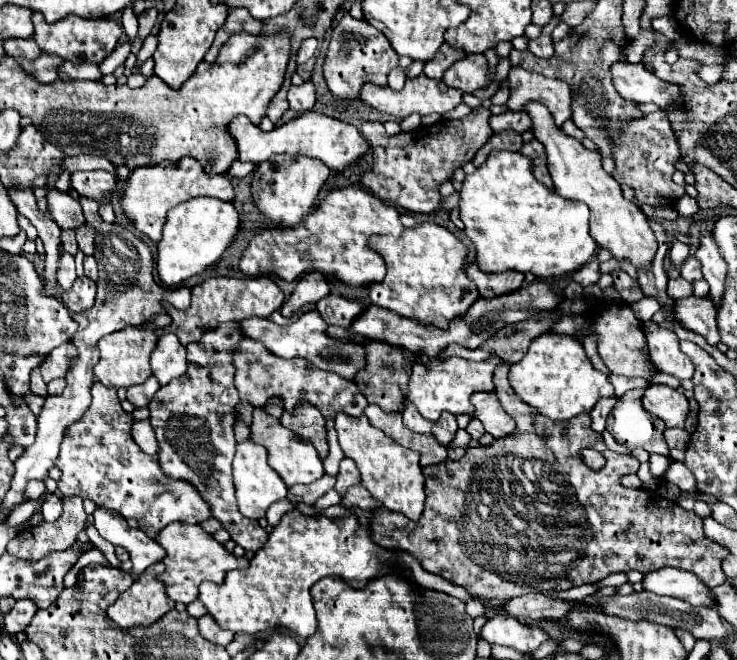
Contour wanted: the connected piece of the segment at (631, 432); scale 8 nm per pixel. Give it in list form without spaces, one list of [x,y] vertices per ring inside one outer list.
[[[630,390],[620,396],[608,416],[606,428],[616,438],[616,442],[628,448],[644,448],[650,454],[670,456],[662,436],[666,424],[644,410],[642,394],[644,390]]]

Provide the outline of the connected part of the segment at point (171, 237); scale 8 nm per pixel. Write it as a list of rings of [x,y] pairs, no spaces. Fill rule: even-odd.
[[[192,198],[174,206],[174,210],[168,212],[162,240],[158,242],[156,250],[156,268],[162,284],[166,288],[174,288],[186,278],[196,276],[214,264],[234,240],[238,222],[236,208],[230,202],[216,198]]]

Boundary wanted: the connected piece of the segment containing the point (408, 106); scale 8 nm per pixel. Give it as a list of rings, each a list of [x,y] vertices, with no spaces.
[[[420,74],[420,76],[412,78],[412,80],[408,78],[406,86],[400,92],[388,88],[388,86],[386,88],[378,88],[374,84],[366,84],[364,90],[362,90],[362,100],[364,100],[364,104],[368,104],[372,108],[376,108],[380,112],[386,112],[386,114],[392,114],[392,116],[402,120],[402,118],[406,118],[406,116],[410,116],[414,112],[420,114],[420,116],[432,114],[432,112],[446,114],[446,112],[454,110],[462,102],[462,92],[454,90],[454,88],[448,88],[442,80],[432,80],[426,74]]]

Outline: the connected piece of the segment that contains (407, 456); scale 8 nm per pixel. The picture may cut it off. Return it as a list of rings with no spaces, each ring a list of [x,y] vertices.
[[[338,414],[334,428],[338,432],[338,444],[344,456],[356,462],[362,474],[362,486],[372,494],[372,498],[382,502],[382,506],[388,508],[390,512],[400,512],[416,522],[422,516],[424,498],[426,498],[420,454],[398,446],[392,438],[386,438],[382,430],[370,426],[366,416],[350,418],[348,414]]]

